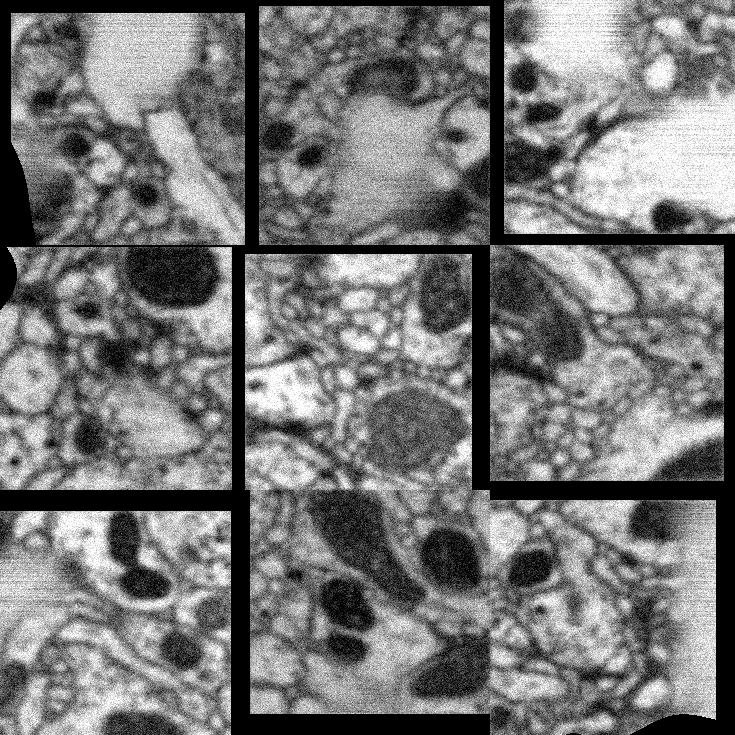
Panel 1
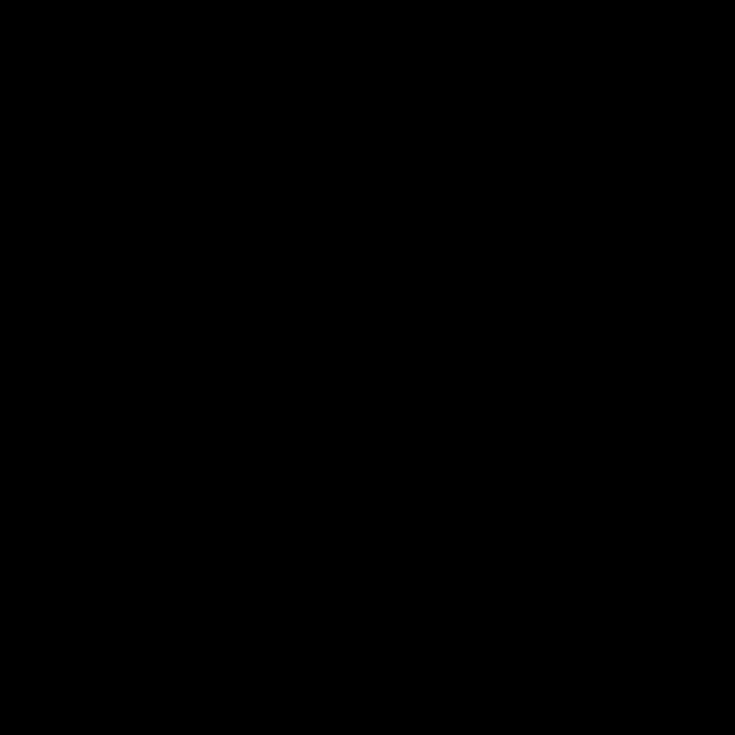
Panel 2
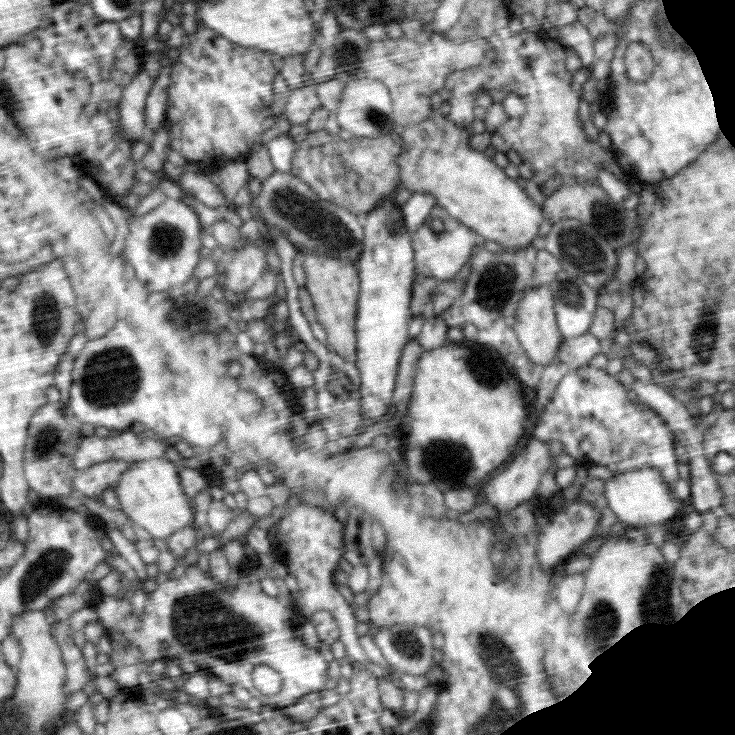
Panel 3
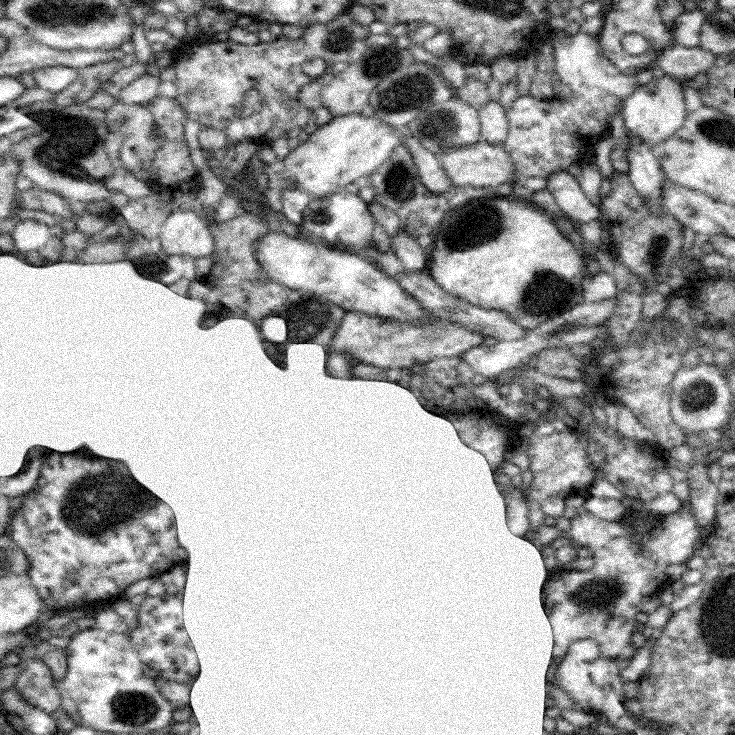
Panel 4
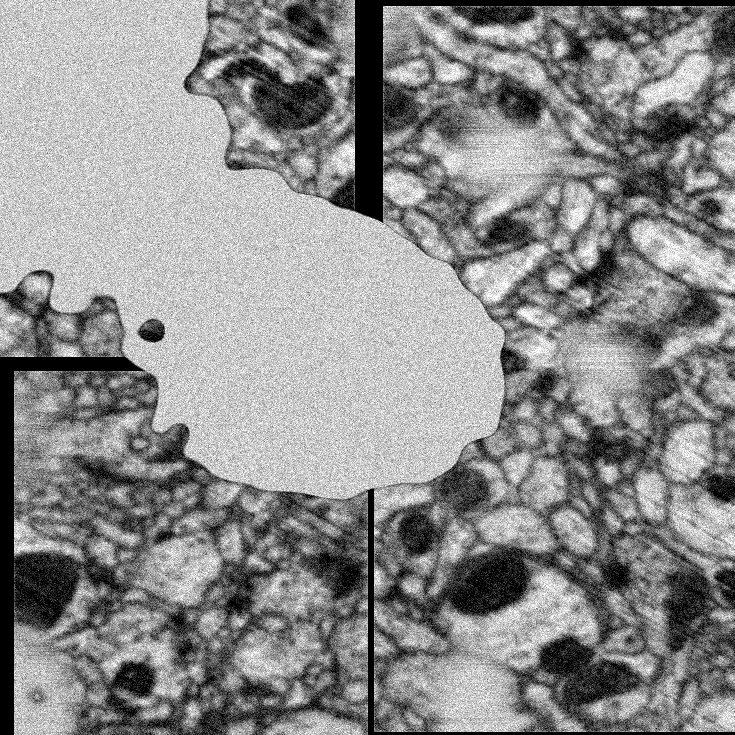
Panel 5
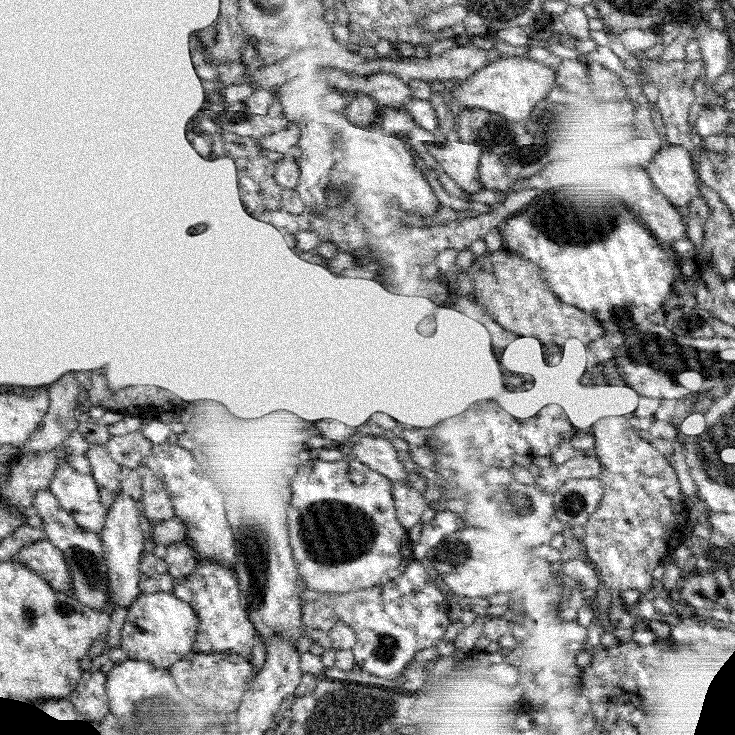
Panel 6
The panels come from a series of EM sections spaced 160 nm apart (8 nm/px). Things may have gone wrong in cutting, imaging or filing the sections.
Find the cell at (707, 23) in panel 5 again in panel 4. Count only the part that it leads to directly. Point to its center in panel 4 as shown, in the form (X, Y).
(212, 81)

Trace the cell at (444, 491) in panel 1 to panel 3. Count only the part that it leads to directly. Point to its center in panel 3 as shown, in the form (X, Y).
(125, 446)

